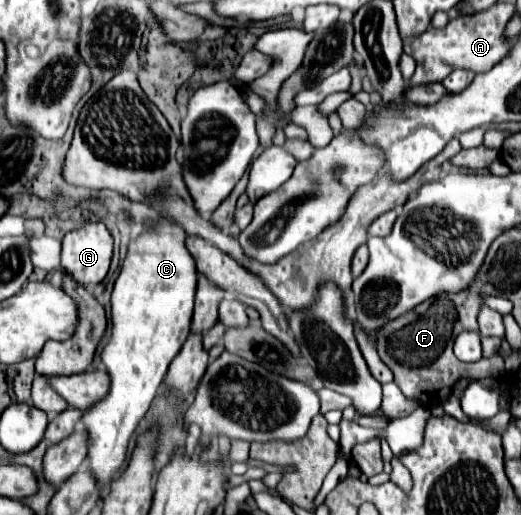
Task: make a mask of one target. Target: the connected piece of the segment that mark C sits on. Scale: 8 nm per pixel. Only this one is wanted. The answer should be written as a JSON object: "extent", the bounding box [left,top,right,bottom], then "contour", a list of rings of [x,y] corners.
{"extent":[79,222,197,486],"contour":[[[151,222],[151,228],[145,228],[129,244],[115,280],[111,292],[113,336],[101,354],[111,376],[111,390],[101,402],[85,410],[79,424],[89,436],[87,460],[99,486],[109,484],[113,472],[125,462],[131,434],[149,410],[171,360],[179,354],[191,332],[197,272],[195,260],[183,248],[183,240],[187,240],[187,234],[179,224]]]}

